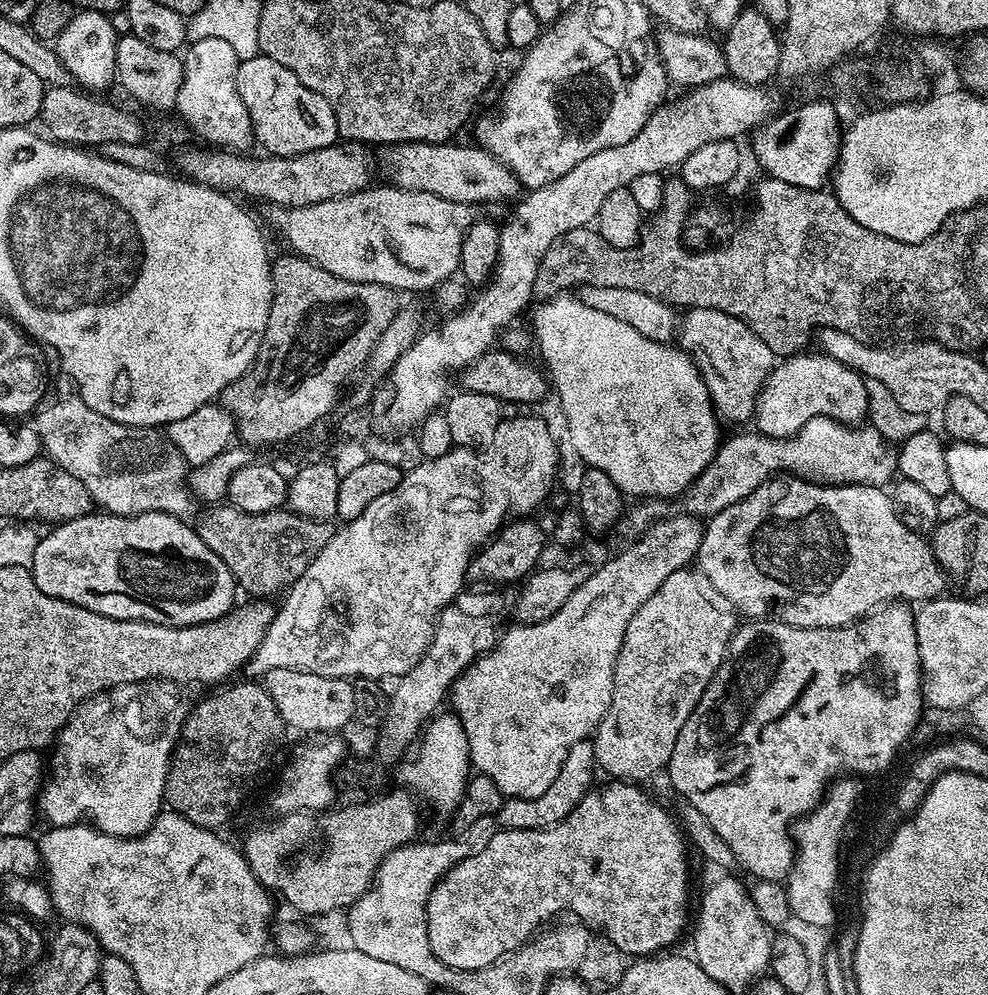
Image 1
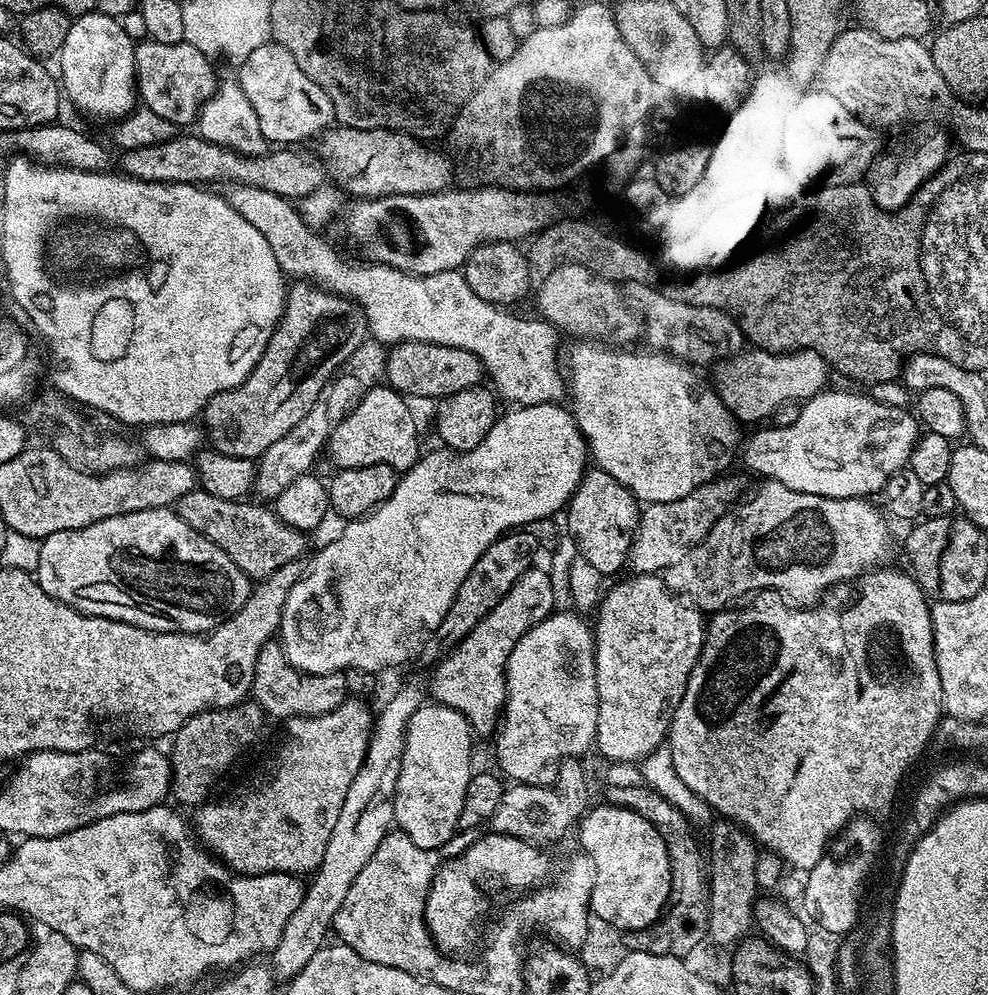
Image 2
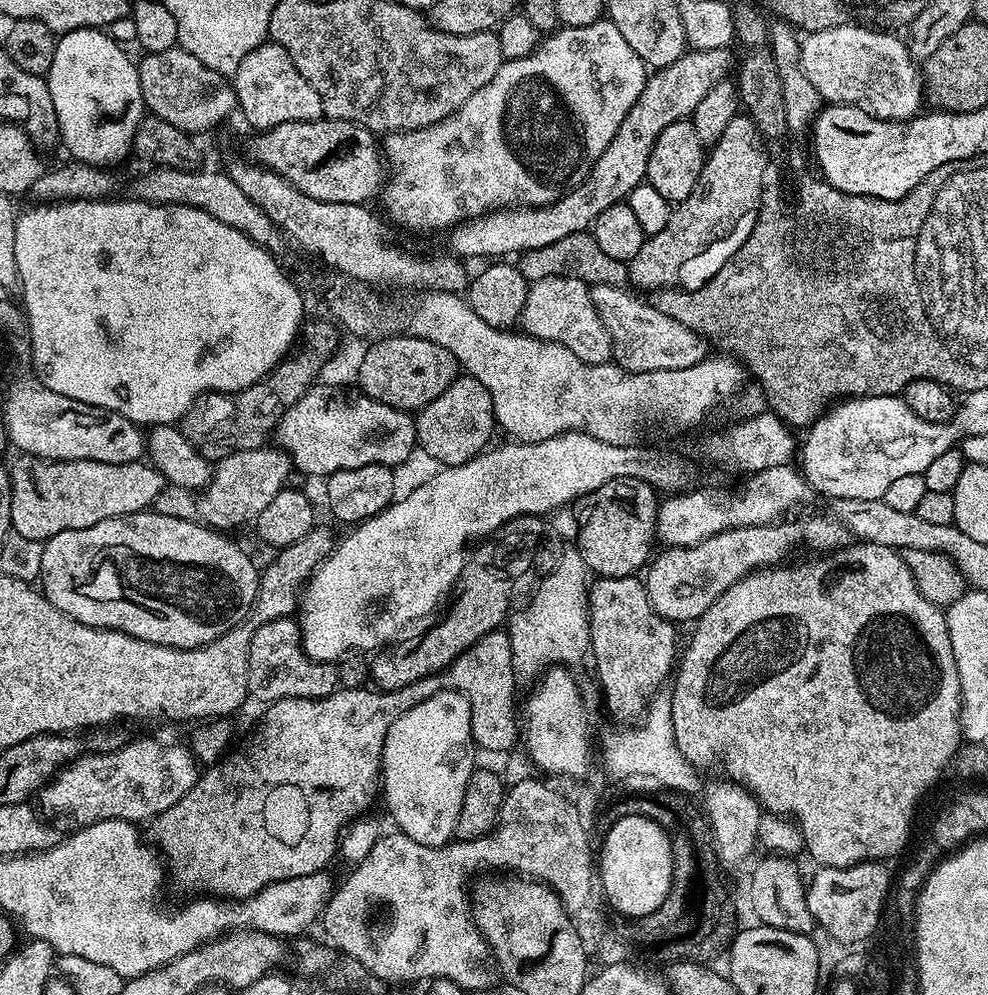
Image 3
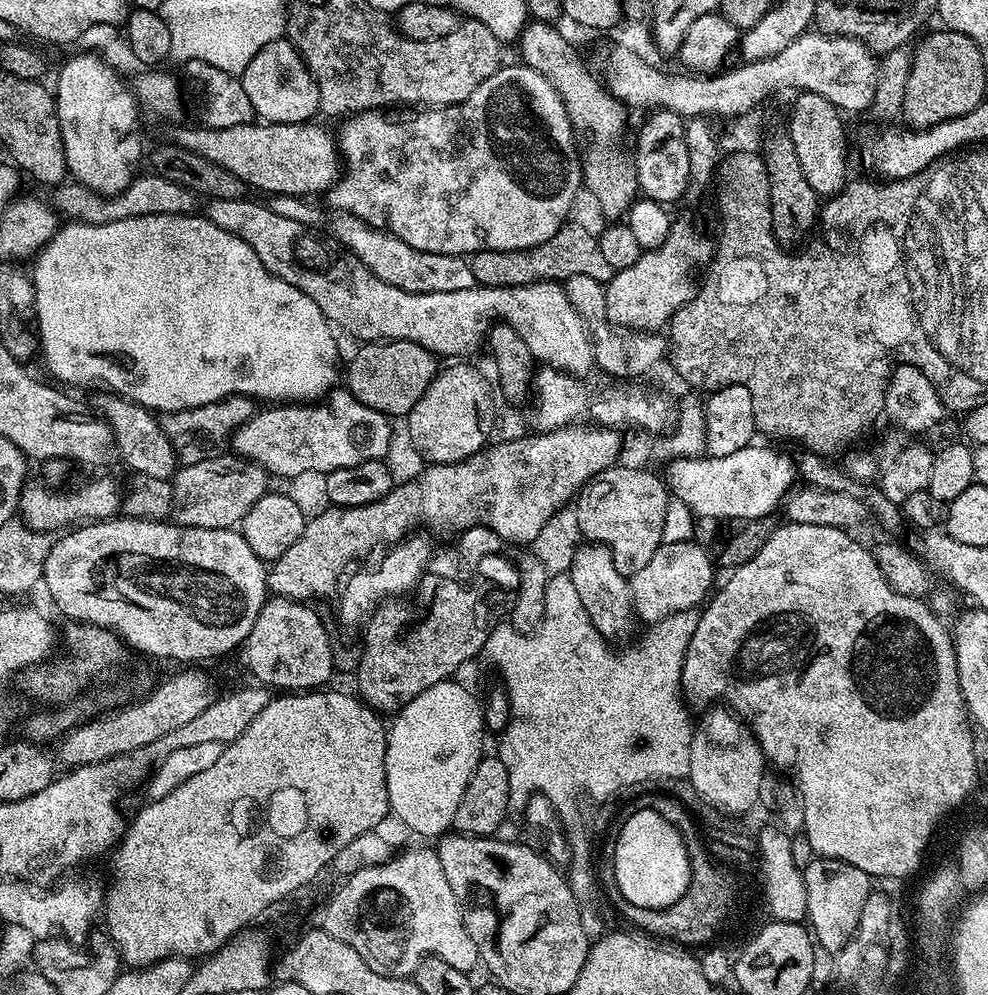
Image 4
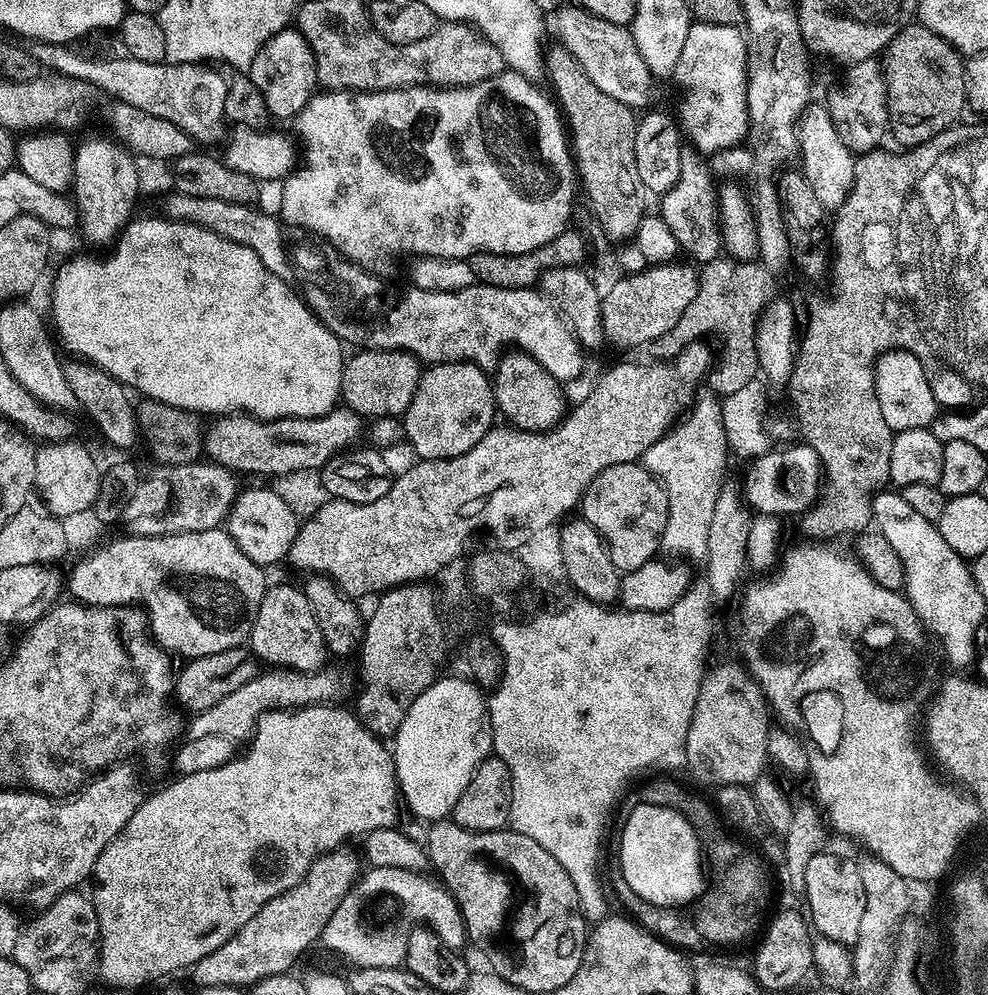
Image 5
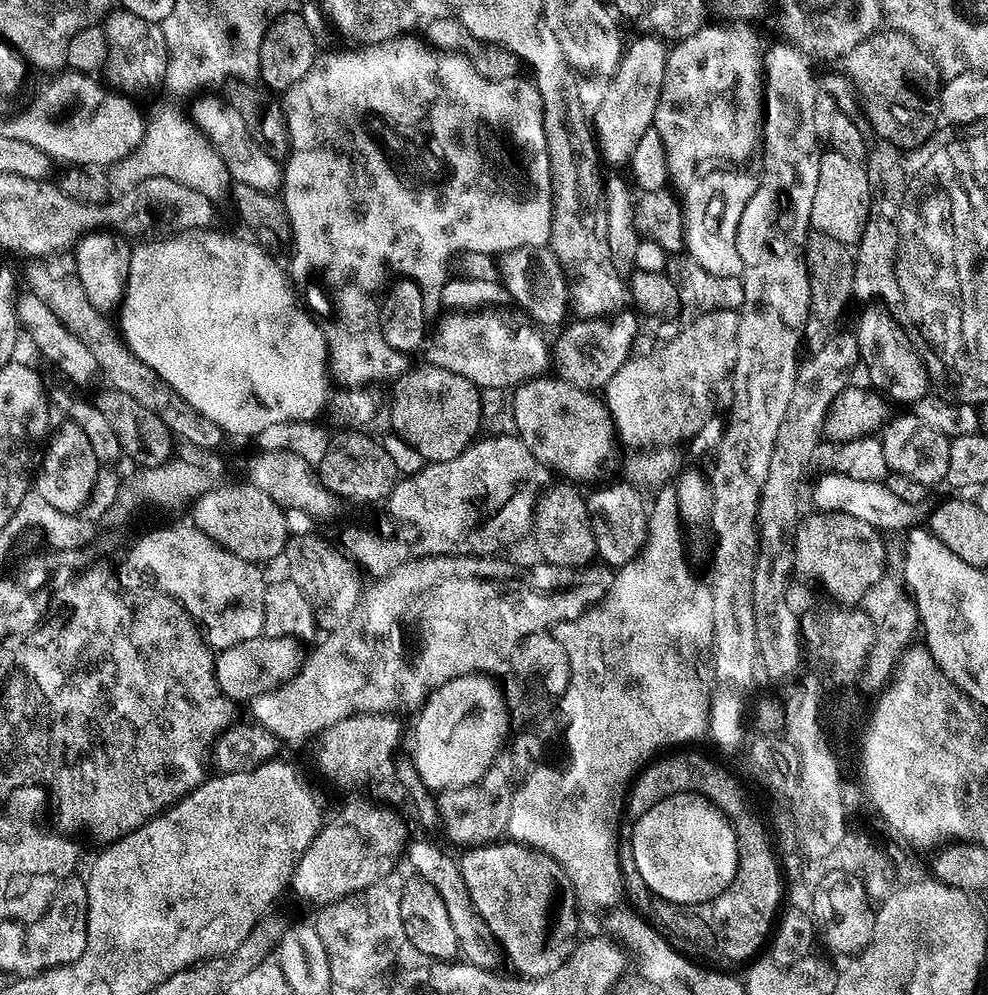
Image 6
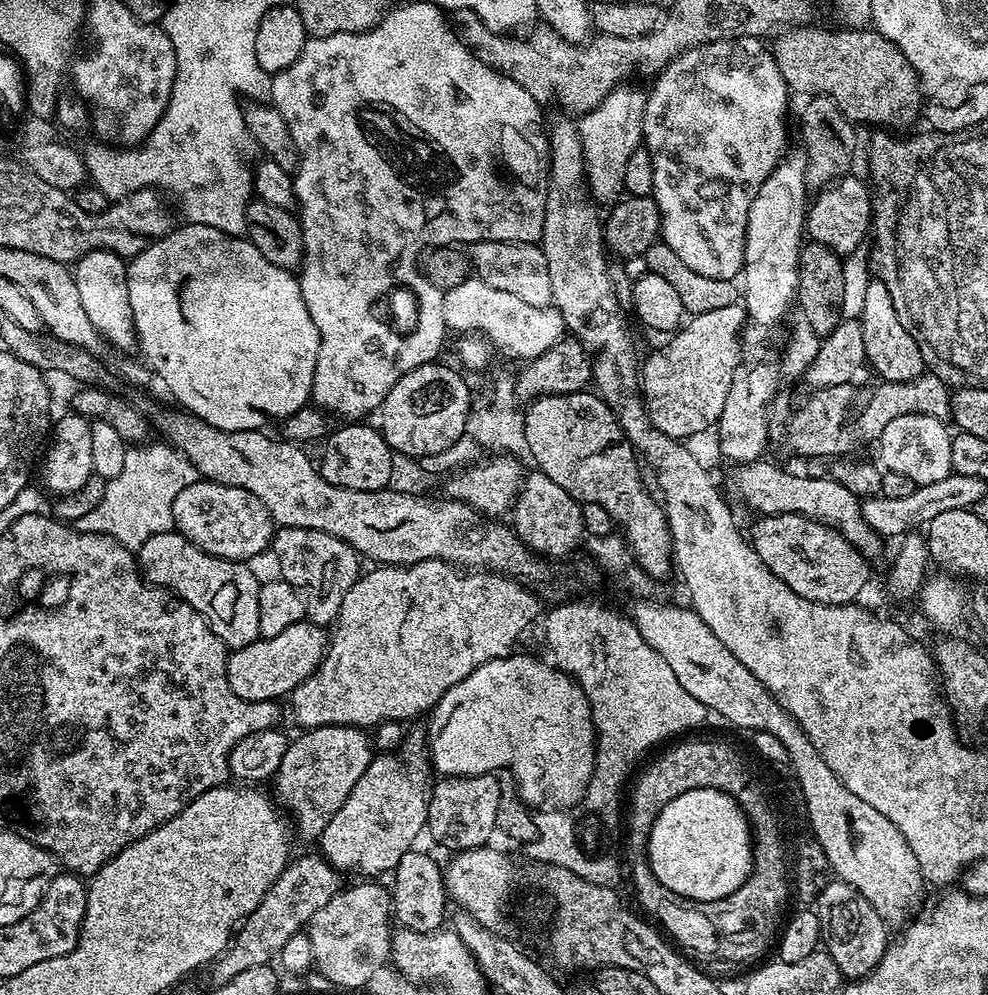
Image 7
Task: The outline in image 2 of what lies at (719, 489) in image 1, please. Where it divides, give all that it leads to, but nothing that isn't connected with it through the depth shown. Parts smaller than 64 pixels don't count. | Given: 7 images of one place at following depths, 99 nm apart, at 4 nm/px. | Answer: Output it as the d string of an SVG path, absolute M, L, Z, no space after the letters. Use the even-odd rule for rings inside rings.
M826 390L807 401L799 409L801 412L797 414L793 424L788 424L785 428L761 427L756 430L761 432L754 433L749 440L747 437L742 448L745 466L754 475L764 476L762 478L765 481L777 480L782 482L782 486L798 490L802 494L858 500L875 497L875 492L876 495L883 493L886 482L892 475L909 467L912 452L922 436L917 417L907 416L907 411L899 407L888 407L868 394L859 396L856 392L832 391Z

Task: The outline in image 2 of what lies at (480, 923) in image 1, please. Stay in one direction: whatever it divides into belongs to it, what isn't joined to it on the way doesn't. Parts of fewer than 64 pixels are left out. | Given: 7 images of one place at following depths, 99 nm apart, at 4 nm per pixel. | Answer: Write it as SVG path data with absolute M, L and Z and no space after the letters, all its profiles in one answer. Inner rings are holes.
M600 802L600 805L589 807L580 817L578 833L582 852L596 863L597 881L594 882L591 911L598 918L620 930L620 932L638 931L659 920L670 904L671 860L667 857L667 848L662 837L654 826L634 813L633 810L619 808ZM489 831L487 835L477 835L466 851L459 852L457 856L447 857L436 869L432 879L425 908L425 920L437 950L444 953L445 956L464 958L471 953L468 951L475 946L476 923L479 922L480 915L484 912L484 892L480 889L480 883L483 880L501 880L508 888L524 888L523 890L535 889L537 885L545 881L544 875L548 872L548 860L544 857L545 849L543 847L505 833Z

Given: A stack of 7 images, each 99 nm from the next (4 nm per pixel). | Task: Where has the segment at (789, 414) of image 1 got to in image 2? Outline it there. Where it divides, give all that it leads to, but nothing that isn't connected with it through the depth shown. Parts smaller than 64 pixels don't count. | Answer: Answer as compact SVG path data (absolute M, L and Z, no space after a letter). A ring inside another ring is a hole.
M752 350L741 355L733 368L728 368L714 384L721 402L733 413L741 425L756 424L775 414L787 404L799 405L813 396L819 396L829 387L830 366L817 352L801 350L787 354L773 354L763 350Z

